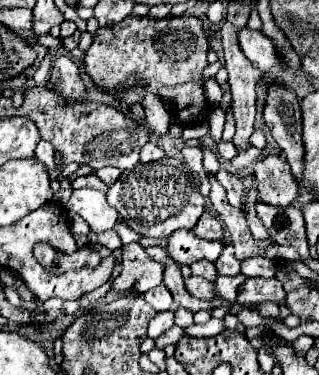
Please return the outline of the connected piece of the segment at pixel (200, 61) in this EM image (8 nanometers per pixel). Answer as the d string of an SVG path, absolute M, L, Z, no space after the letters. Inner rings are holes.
M127 16L111 28L99 28L93 36L91 48L85 52L85 72L91 76L97 90L109 96L119 94L121 106L127 110L133 104L141 104L143 96L153 94L171 102L171 114L183 128L205 122L207 96L203 70L207 68L209 38L203 36L203 22L195 16L175 16L163 20ZM129 76L137 76L137 84L121 88ZM147 80L147 84L143 84Z

